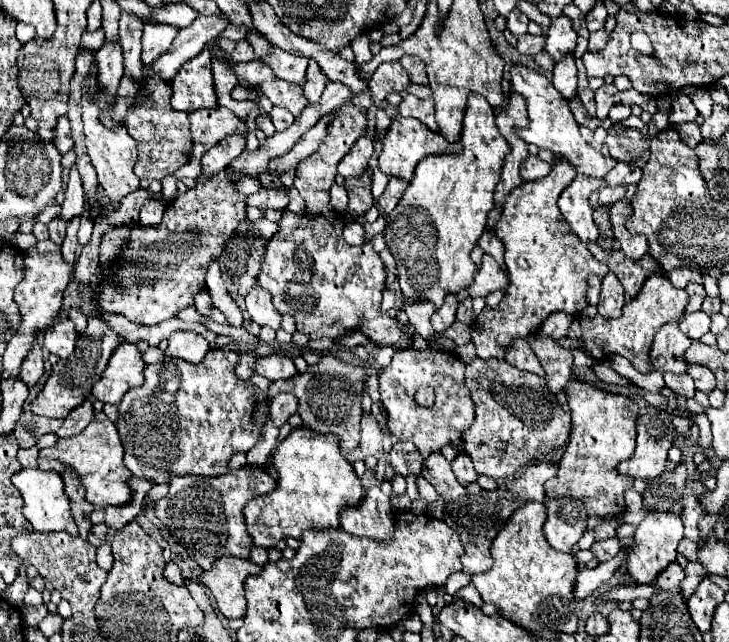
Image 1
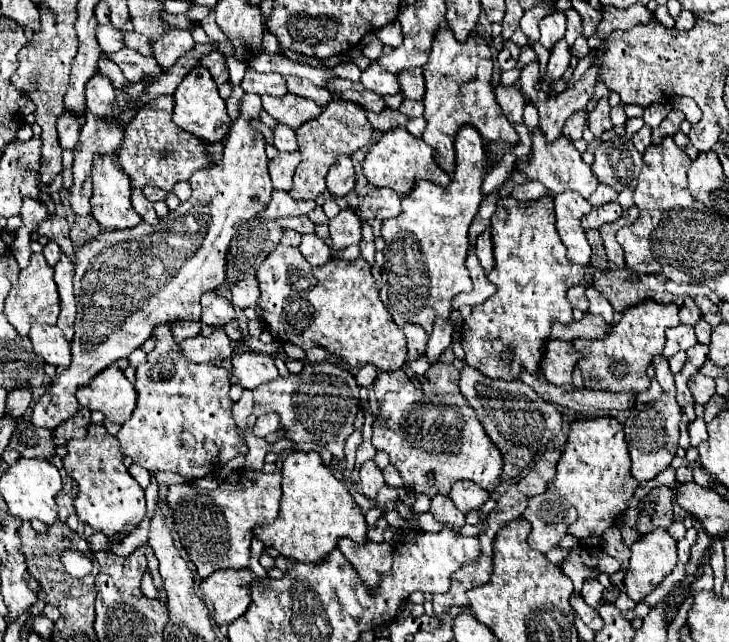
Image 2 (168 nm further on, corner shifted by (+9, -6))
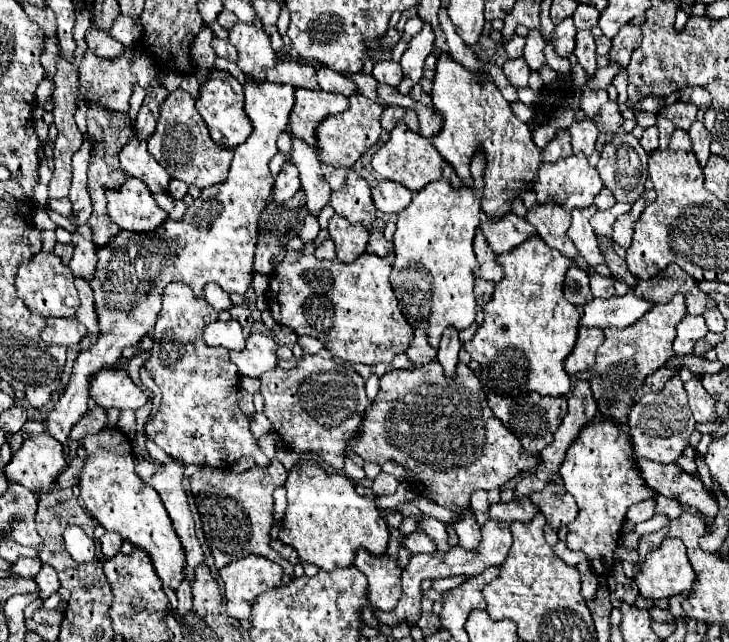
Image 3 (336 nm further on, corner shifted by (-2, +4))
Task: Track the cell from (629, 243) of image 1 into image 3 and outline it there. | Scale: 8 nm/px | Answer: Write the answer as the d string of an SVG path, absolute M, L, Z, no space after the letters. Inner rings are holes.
M651 191L651 193L647 193L647 197L641 197L639 201L635 201L629 213L621 215L621 217L615 221L615 225L613 225L613 241L615 241L615 243L619 243L619 245L625 247L625 249L631 245L635 221L639 219L641 211L643 211L653 199L655 199L655 197L653 197L653 191Z

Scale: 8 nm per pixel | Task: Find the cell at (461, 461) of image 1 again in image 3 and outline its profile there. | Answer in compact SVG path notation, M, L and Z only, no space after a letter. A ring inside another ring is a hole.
M477 491L471 495L471 511L489 511L493 503L499 503L499 491Z

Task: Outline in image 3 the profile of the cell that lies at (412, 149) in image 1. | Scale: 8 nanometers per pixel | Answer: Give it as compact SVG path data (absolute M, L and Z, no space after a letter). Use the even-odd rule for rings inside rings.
M399 121L395 125L395 129L389 133L389 141L385 145L381 145L381 149L373 155L371 165L383 179L397 181L411 191L421 191L427 183L439 181L439 179L447 179L451 183L451 187L455 187L455 189L461 187L461 179L457 177L453 167L437 153L437 149L431 145L431 141L423 139L419 133L409 131L403 121Z

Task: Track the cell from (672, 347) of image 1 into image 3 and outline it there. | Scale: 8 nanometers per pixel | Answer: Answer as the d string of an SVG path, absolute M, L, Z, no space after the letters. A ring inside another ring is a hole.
M677 375L671 377L665 383L665 389L663 391L643 395L633 405L633 409L629 413L629 435L631 435L631 443L633 443L633 453L637 457L647 457L647 459L657 461L657 463L675 463L683 455L683 449L687 447L689 435L693 431L695 431L695 419L693 419L693 413L691 413L689 405L687 405L687 393L683 389L683 381Z

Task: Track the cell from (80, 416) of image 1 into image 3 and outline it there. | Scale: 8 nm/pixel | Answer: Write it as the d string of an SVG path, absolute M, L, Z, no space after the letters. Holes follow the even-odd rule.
M93 407L91 411L87 411L87 415L71 429L71 437L73 439L83 439L89 433L99 433L103 431L107 425L107 413L99 407Z

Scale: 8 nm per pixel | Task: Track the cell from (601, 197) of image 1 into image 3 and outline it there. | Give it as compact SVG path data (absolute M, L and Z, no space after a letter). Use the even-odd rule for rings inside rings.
M617 203L615 207L607 209L607 211L597 211L593 217L591 217L591 227L593 231L599 235L599 237L607 237L611 239L611 227L615 223L615 219L623 213L627 213L631 209L629 203Z

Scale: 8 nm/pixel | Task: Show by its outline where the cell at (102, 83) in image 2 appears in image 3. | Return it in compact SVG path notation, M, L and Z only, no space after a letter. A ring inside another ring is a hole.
M131 137L129 145L121 151L119 161L121 161L121 169L127 175L141 179L149 187L151 195L155 197L157 205L163 211L169 213L175 207L175 199L169 193L171 177L167 177L167 171L163 171L161 165L147 153L145 143L139 143L137 137Z

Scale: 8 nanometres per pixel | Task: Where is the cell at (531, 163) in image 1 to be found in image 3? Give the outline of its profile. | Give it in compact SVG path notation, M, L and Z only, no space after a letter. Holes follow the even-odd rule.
M545 203L537 205L537 209L531 209L527 213L527 221L537 229L539 237L553 249L557 249L561 255L569 257L579 269L589 271L587 261L583 261L581 253L575 249L573 241L567 235L567 229L571 225L571 215L559 207L557 203Z

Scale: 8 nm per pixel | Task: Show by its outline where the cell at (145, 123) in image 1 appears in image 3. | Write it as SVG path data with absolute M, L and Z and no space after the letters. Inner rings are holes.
M175 89L161 105L161 117L155 133L147 141L147 149L173 179L179 179L187 185L197 185L199 189L223 183L233 159L231 149L223 149L211 141L207 125L203 125L203 119L195 109L195 99L183 89Z

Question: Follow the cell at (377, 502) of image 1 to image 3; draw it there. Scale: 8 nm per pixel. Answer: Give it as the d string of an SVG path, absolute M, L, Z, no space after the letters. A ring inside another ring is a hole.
M359 551L355 557L355 567L367 577L367 601L379 611L395 609L401 597L401 567L395 565L395 559L371 557L367 551Z

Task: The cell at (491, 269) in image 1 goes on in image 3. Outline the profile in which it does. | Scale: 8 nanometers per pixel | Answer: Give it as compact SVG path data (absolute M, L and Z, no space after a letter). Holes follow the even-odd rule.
M483 233L475 235L473 241L473 249L479 261L479 279L485 281L501 281L503 279L503 269L497 265L495 261L495 253L491 253L491 247L487 247L487 239L483 237Z

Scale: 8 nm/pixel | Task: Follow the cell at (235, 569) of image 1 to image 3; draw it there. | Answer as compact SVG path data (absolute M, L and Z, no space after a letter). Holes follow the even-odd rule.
M249 555L219 569L219 575L225 583L227 613L235 619L251 619L253 601L257 595L279 585L283 569L269 559Z

